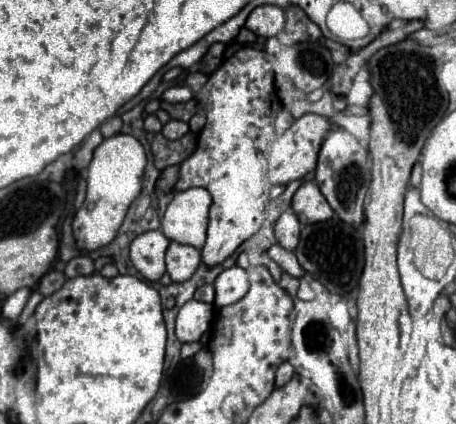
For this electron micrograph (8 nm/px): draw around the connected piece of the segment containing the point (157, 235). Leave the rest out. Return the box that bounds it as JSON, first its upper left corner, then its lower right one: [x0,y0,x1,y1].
[130,230,170,282]

